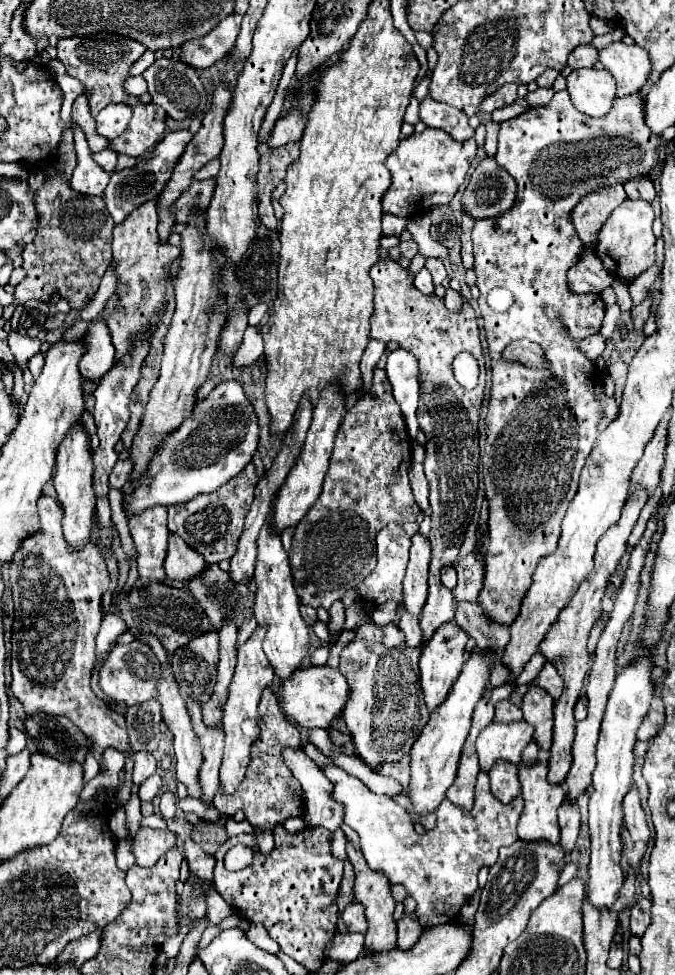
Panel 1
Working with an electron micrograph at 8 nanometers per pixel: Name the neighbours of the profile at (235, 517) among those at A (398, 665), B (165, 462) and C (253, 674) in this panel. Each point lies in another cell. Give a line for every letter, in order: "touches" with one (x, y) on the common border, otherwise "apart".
A: apart
B: touches (212, 491)
C: apart

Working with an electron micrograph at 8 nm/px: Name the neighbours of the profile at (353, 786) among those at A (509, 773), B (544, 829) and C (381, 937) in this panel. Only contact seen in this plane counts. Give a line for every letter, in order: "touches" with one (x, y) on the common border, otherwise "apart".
A: touches (496, 795)
B: touches (519, 816)
C: touches (373, 868)

